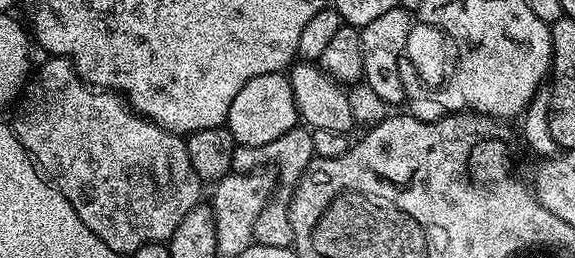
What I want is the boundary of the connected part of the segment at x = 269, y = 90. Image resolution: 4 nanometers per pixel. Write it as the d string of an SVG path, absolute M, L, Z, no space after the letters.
M274 72L260 74L250 82L245 82L245 86L241 86L237 98L233 98L233 106L229 106L225 127L233 134L236 145L264 148L269 142L277 142L299 123L299 111L293 98L291 81L283 72Z

